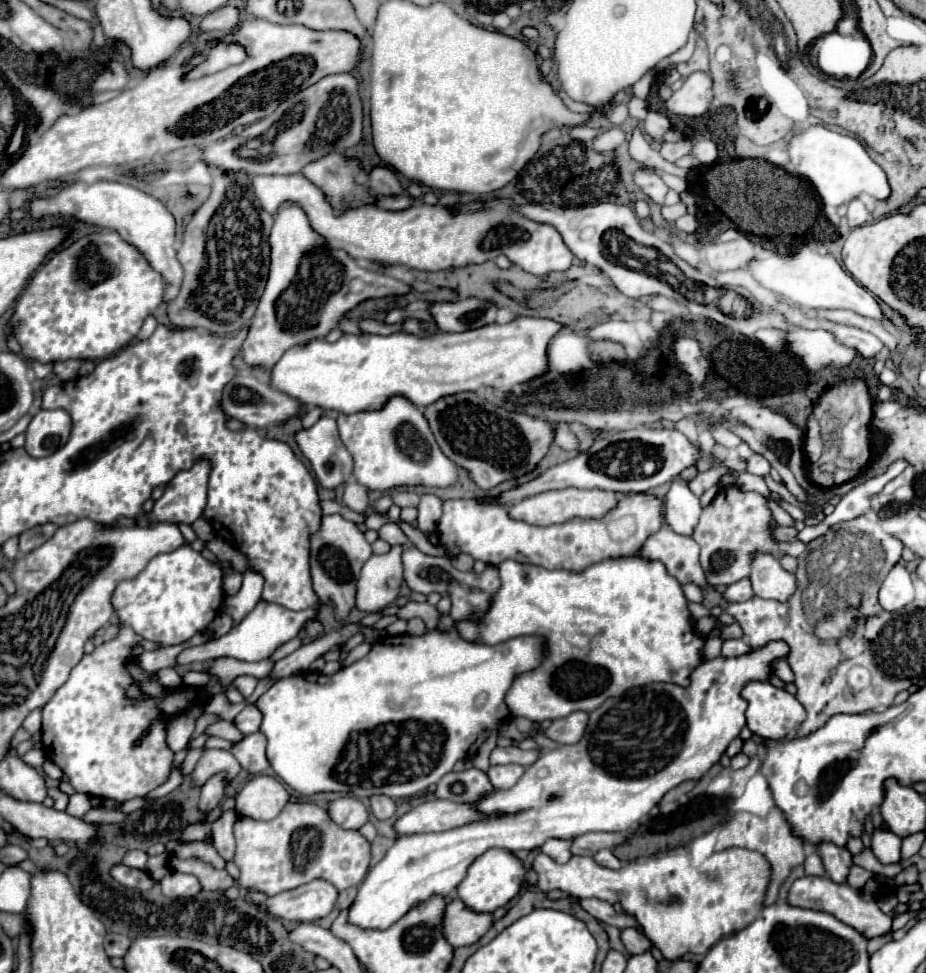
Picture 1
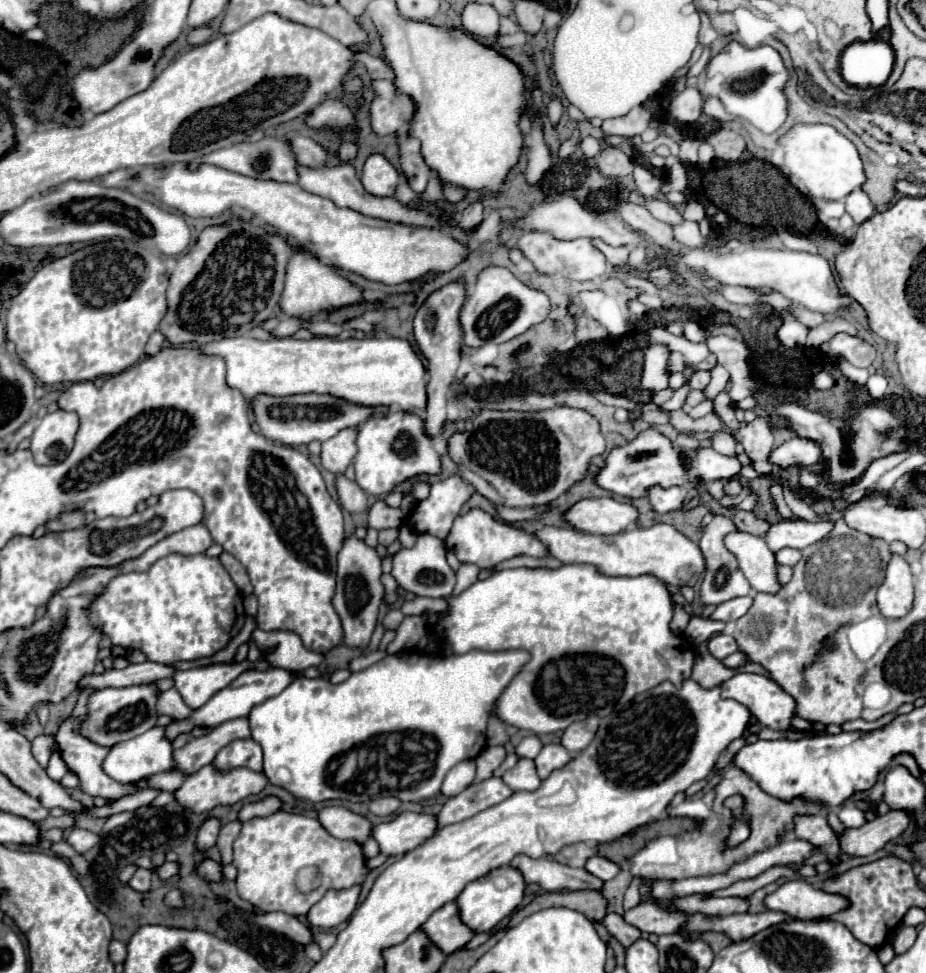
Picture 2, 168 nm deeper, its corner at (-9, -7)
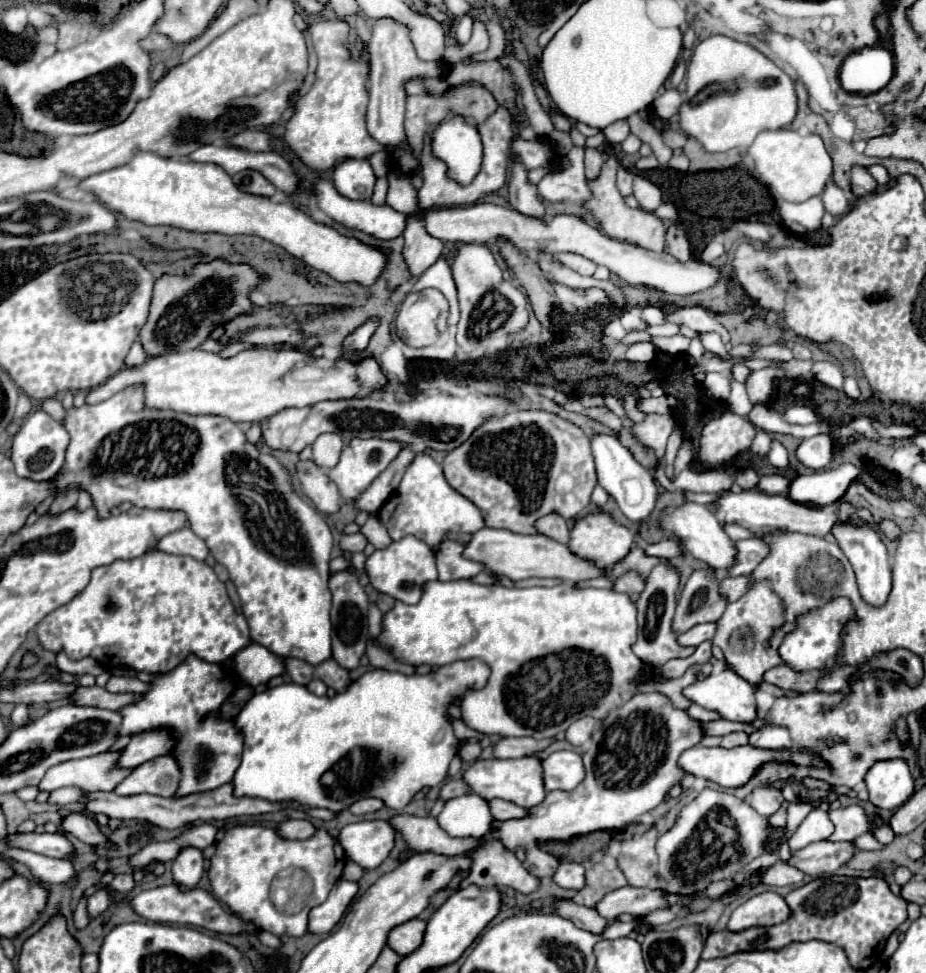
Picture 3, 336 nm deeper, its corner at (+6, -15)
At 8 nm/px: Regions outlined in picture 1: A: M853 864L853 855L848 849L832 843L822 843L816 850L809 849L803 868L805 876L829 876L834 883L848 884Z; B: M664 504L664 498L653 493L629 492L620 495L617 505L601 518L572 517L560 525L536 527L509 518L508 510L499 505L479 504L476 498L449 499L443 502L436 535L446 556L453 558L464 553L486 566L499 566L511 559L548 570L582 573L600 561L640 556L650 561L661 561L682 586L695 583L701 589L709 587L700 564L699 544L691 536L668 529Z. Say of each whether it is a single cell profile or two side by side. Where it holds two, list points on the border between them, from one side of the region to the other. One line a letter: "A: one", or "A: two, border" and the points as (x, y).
A: two, border (816, 850), (822, 860), (826, 875)
B: two, border (664, 524), (643, 543), (640, 555)

